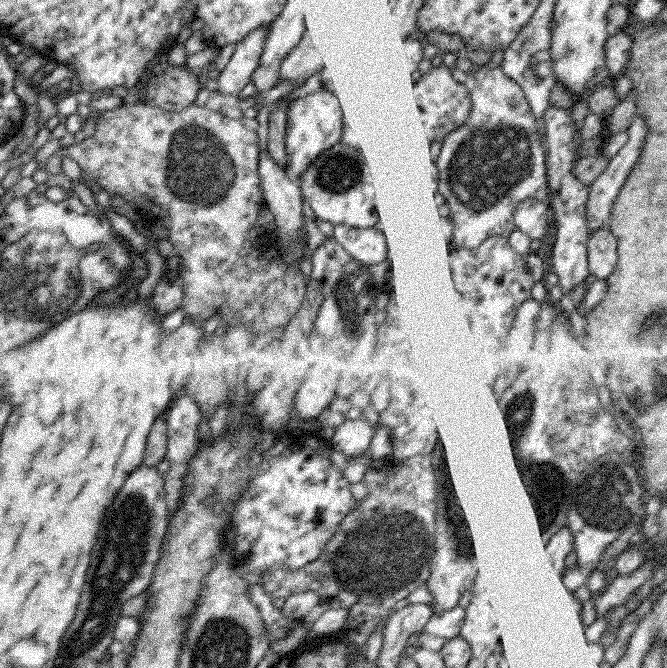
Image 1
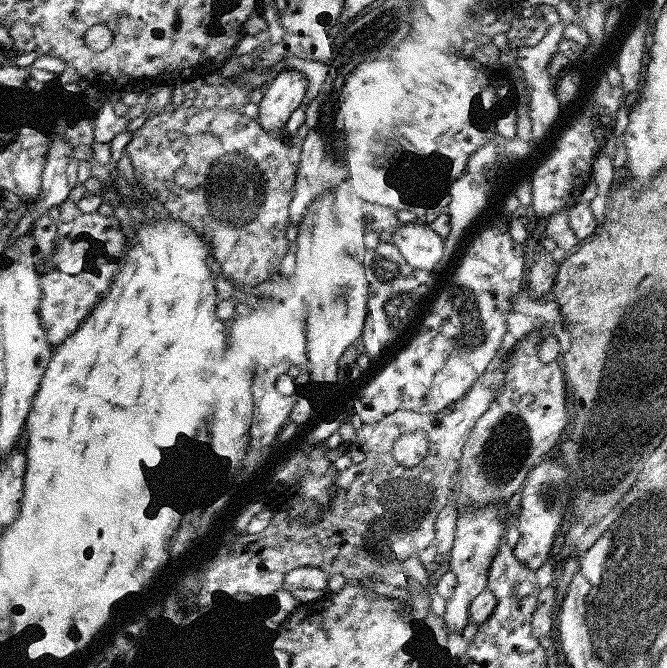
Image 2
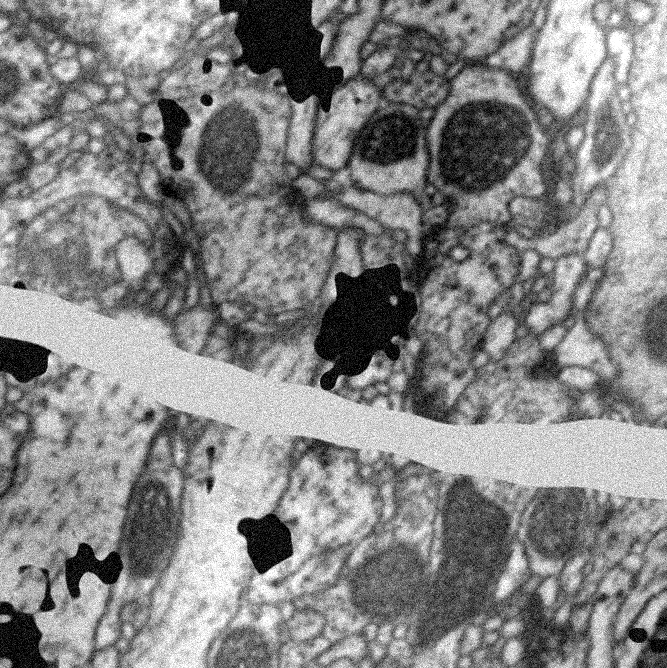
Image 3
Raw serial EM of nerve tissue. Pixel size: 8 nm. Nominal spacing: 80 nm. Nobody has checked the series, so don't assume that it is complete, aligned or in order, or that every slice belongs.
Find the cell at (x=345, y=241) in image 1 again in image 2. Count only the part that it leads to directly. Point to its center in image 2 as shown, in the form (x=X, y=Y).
(x=421, y=246)

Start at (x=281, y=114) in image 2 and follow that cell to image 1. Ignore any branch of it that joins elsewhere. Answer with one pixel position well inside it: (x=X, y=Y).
(x=248, y=57)

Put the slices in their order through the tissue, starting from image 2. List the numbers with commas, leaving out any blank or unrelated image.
2, 1, 3

